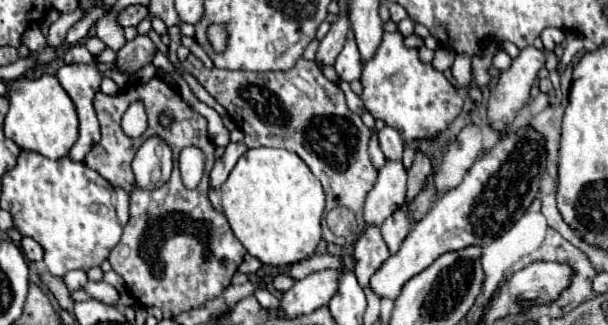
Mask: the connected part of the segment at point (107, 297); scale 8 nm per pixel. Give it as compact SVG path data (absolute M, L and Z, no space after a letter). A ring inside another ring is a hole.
M88 281L82 289L84 289L92 299L98 299L98 301L102 301L102 303L106 303L106 305L114 305L114 303L118 303L118 299L120 299L120 293L118 293L112 285L108 285L108 283L104 283L104 281L98 281L98 283Z

